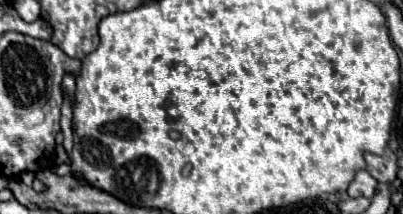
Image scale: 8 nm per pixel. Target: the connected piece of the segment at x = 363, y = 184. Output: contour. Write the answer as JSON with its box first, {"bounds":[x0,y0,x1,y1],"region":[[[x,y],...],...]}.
{"bounds":[348,170,378,198],"region":[[[360,170],[348,188],[348,196],[350,198],[358,198],[358,196],[372,198],[376,192],[376,186],[378,186],[378,182],[366,170]]]}

